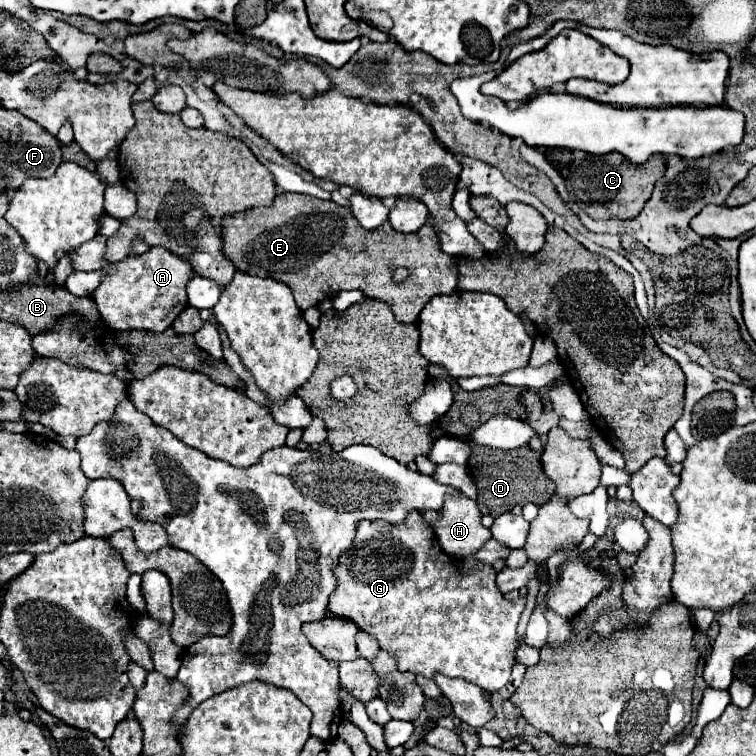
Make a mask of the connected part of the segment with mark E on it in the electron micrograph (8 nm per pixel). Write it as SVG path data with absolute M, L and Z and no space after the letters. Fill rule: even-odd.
M284 193L278 195L272 207L256 207L244 213L236 213L224 219L224 253L236 263L236 269L258 275L258 277L272 277L280 283L286 283L298 307L302 311L320 305L324 299L336 297L340 291L362 289L370 299L380 299L388 303L400 323L416 323L422 307L434 295L450 295L456 291L458 285L458 257L452 257L442 251L440 239L432 225L424 225L420 231L404 235L390 229L390 223L382 223L378 229L364 229L348 207L336 205L334 201L322 201L310 195L296 195ZM398 267L408 269L408 277L400 283L392 279L392 273Z

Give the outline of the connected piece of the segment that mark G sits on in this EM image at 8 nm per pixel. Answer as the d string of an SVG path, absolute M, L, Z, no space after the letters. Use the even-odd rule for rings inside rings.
M410 511L406 519L396 525L386 521L360 521L352 547L338 557L338 565L332 569L338 585L330 595L328 611L354 621L362 631L378 639L382 649L396 653L398 665L404 671L422 677L434 677L436 673L462 677L488 693L496 693L510 679L518 649L516 627L526 607L526 597L514 603L504 599L496 589L496 571L490 565L478 563L468 573L462 573L458 565L458 559L448 557L440 549L434 531L424 525L418 511Z

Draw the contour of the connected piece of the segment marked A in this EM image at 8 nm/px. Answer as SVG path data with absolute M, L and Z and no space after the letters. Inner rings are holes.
M96 235L92 241L80 245L80 249L70 253L76 271L108 271L108 277L104 277L104 281L92 295L102 319L118 331L142 329L162 333L164 329L168 329L174 319L188 307L186 285L194 277L190 261L174 255L166 247L152 247L148 253L144 253L144 257L128 257L118 263L106 263L104 249L104 237Z

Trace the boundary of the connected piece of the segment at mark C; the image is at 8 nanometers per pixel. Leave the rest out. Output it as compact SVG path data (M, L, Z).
M620 153L606 155L588 155L582 161L574 161L570 165L570 175L566 179L566 187L570 199L584 209L592 219L632 219L646 205L652 195L654 183L666 173L666 157L652 155L644 165L636 165L628 161Z

